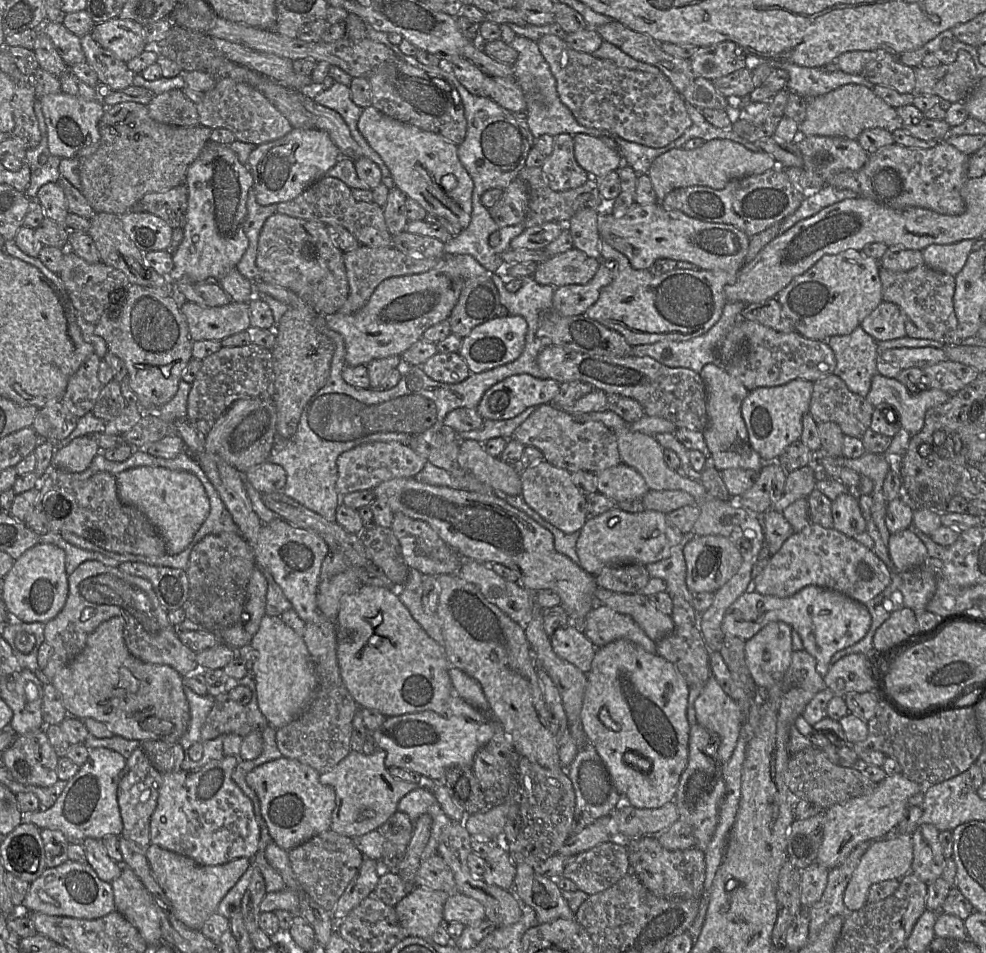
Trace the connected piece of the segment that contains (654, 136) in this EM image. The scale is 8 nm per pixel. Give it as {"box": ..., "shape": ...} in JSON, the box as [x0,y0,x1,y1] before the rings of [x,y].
{"box":[537,35,691,148],"shape":[[[545,35],[537,43],[556,80],[562,103],[570,109],[580,125],[603,130],[610,135],[615,134],[622,139],[652,148],[669,145],[691,126],[683,97],[663,73],[654,74],[617,66],[610,60],[571,48],[556,35]]]}

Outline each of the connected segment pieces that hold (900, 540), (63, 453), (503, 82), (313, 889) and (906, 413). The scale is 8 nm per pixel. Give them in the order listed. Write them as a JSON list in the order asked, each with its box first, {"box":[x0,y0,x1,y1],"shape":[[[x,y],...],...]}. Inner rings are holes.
[{"box":[887,528,928,572],"shape":[[[913,528],[891,534],[887,549],[897,572],[909,571],[928,561],[926,546]]]},{"box":[52,435,100,472],"shape":[[[93,435],[76,437],[57,450],[53,455],[52,464],[68,472],[82,472],[100,451]]]},{"box":[483,75,526,113],"shape":[[[485,75],[483,87],[488,98],[511,113],[526,111],[525,95],[515,78]]]},{"box":[288,830,365,912],"shape":[[[330,830],[289,850],[288,856],[292,870],[303,890],[328,912],[333,912],[339,898],[357,875],[365,859],[354,845],[352,838]]]},{"box":[865,374,950,435],"shape":[[[876,374],[865,398],[879,410],[893,409],[901,428],[914,435],[923,428],[926,412],[946,403],[950,395],[938,389],[912,393],[897,379]]]}]

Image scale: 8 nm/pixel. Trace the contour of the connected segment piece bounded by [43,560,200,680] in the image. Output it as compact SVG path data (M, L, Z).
M95 560L81 563L68 576L68 596L64 607L56 617L45 623L45 643L52 647L52 654L43 672L48 680L70 663L84 649L88 636L103 622L113 618L124 619L124 640L129 652L145 663L167 665L176 670L182 677L187 677L200 670L196 652L181 643L179 632L170 623L168 611L160 604L153 587L146 579L126 574L117 568L104 565Z

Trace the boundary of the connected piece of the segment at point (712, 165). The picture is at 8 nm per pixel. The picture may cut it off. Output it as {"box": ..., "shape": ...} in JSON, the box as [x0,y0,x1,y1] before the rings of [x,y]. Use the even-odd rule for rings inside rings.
{"box":[643,139,777,202],"shape":[[[714,139],[692,150],[681,148],[668,150],[655,158],[647,173],[643,175],[650,178],[657,201],[660,202],[674,189],[689,186],[722,189],[732,180],[762,174],[776,168],[777,165],[775,159],[764,151],[755,152],[730,140]]]}

